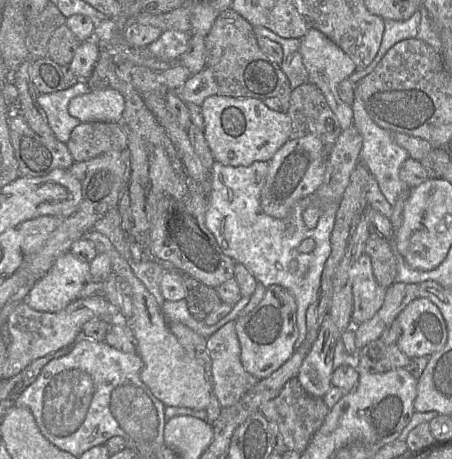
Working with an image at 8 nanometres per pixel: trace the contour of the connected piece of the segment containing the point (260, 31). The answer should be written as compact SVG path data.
M253 26L253 32L255 36L265 37L280 45L283 55L279 67L289 79L292 89L309 82L309 74L300 53L300 39L283 38L263 26Z

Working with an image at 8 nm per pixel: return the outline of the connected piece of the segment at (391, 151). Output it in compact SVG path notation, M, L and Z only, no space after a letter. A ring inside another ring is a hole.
M355 97L351 106L354 114L353 124L362 136L360 161L366 165L371 175L377 181L380 191L393 207L399 194L409 189L407 184L400 179L399 170L402 163L410 156L404 148L394 141L392 131L381 128L369 117L360 97Z

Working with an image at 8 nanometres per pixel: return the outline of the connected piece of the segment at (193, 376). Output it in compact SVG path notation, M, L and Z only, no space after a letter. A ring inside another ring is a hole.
M91 229L84 238L93 243L97 254L103 253L110 257L112 272L124 278L132 288L133 313L129 323L137 341L137 354L144 364L140 373L141 380L165 406L206 410L213 393L213 384L209 382L203 366L183 348L170 331L155 297L135 276L128 261L116 251L105 235Z

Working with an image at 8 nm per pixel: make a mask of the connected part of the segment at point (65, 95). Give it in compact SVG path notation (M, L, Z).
M83 80L65 90L51 94L38 93L37 103L44 110L54 136L64 144L68 142L72 130L81 123L80 120L69 114L68 105L74 97L89 93L90 91L86 81Z

